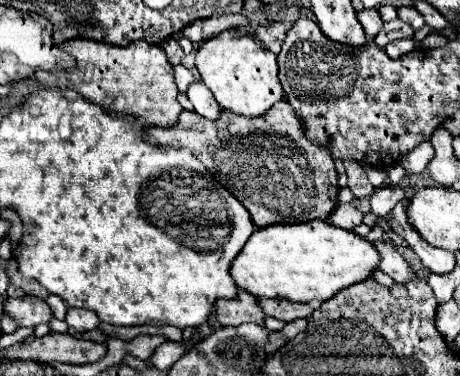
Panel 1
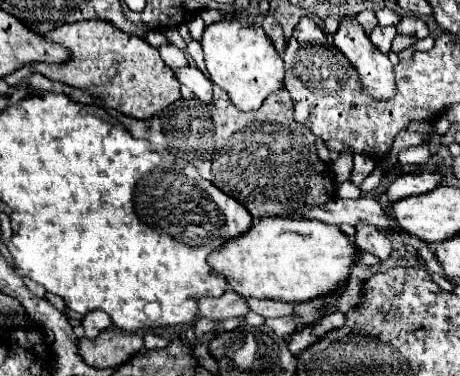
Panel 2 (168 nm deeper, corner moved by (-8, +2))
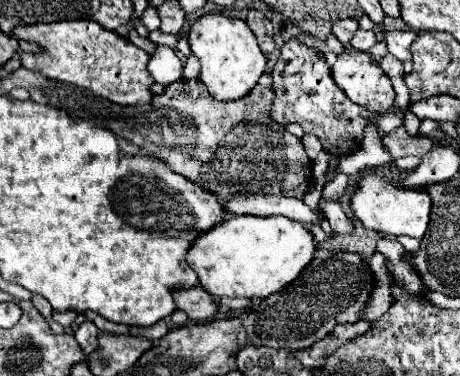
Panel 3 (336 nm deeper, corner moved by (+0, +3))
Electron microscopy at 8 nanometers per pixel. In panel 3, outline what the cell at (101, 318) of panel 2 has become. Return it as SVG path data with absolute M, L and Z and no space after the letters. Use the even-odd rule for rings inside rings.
M84 321L78 329L76 329L76 341L80 343L82 351L86 355L90 355L98 343L96 343L96 337L98 337L98 327L92 323L92 321Z

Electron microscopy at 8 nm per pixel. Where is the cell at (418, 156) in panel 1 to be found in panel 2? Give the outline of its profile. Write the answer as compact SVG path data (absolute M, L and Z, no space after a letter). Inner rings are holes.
M414 146L402 150L400 156L398 156L398 162L400 165L412 165L426 164L430 158L430 150L428 146Z

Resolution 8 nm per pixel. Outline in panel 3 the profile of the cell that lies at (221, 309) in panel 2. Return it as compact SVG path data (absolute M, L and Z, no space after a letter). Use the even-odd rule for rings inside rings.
M194 287L194 289L178 289L172 293L178 309L186 311L186 315L192 321L206 321L216 317L218 307L214 303L214 297L206 293L206 289Z

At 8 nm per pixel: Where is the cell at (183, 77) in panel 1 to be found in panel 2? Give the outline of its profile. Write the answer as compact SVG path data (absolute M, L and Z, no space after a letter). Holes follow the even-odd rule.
M160 46L158 48L158 52L160 52L160 58L174 70L174 68L178 68L178 66L188 66L188 58L186 58L186 54L182 52L182 50L178 50L176 46Z

